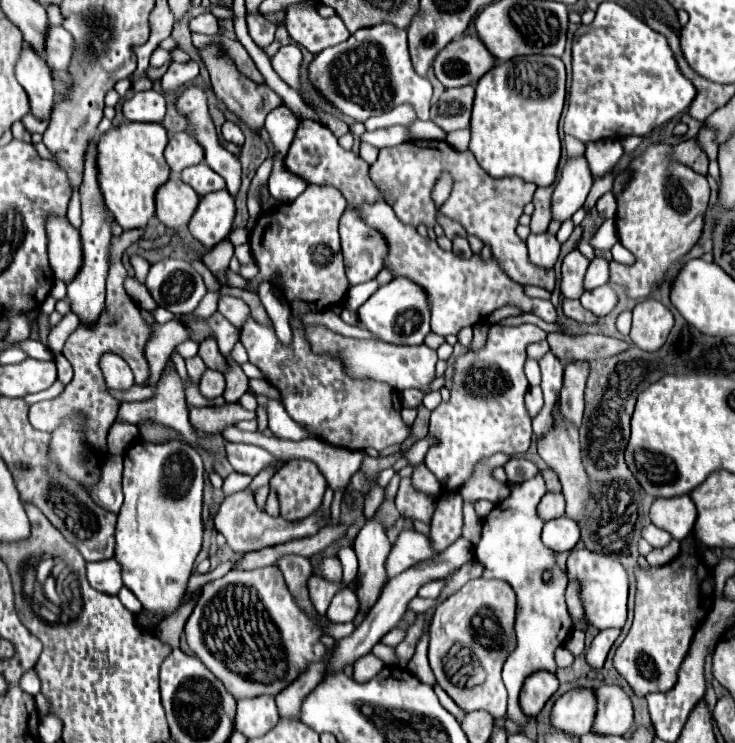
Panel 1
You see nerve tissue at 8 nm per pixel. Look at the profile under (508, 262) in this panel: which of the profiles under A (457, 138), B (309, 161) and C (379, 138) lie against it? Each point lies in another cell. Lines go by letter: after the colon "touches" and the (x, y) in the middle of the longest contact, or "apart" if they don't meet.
A: touches (455, 147)
B: touches (376, 185)
C: touches (394, 145)

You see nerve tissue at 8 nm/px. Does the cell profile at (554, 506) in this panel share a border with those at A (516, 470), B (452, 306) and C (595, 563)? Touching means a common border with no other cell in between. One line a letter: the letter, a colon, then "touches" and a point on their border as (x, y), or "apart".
A: apart
B: apart
C: apart

